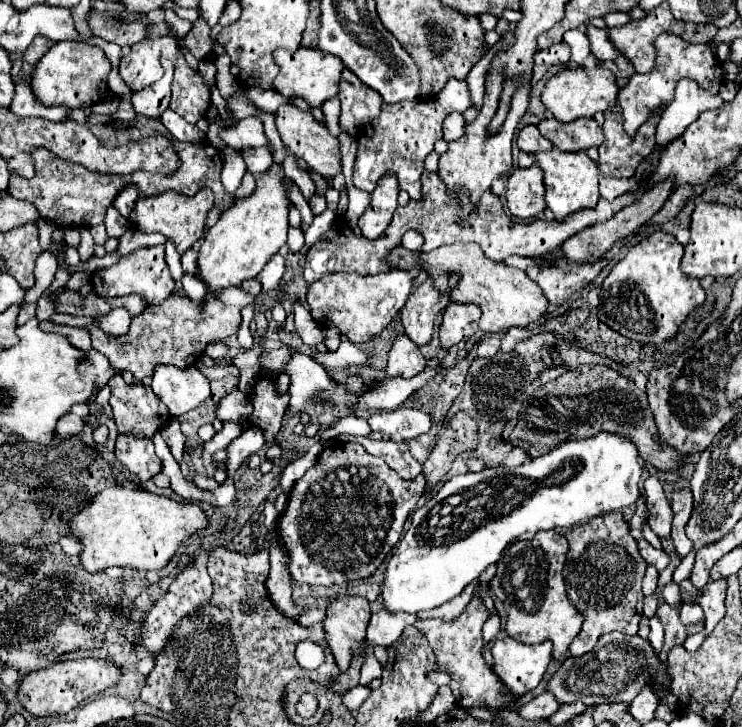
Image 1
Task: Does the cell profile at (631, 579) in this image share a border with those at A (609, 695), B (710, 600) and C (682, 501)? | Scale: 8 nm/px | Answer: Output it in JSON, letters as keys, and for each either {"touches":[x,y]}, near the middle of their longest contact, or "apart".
{"A":{"touches":[599,638]},"B":"apart","C":"apart"}

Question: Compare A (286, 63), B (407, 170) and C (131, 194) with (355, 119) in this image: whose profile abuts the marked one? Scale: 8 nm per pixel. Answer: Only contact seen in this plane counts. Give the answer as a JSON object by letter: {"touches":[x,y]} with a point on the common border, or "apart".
{"A":{"touches":[338,82]},"B":{"touches":[371,121]},"C":"apart"}

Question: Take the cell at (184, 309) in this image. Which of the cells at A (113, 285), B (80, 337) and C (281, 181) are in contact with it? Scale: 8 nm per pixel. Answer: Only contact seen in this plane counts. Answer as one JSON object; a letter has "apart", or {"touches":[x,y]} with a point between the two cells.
{"A":{"touches":[160,303]},"B":{"touches":[89,335]},"C":{"touches":[223,288]}}

